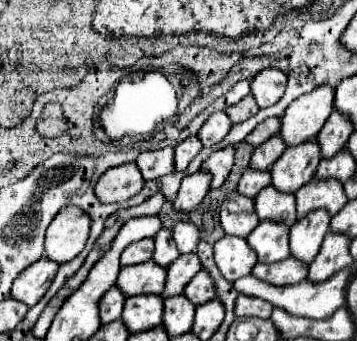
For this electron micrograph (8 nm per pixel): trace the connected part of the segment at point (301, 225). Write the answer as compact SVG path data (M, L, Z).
M327 209L309 211L291 227L291 255L303 263L311 263L321 249L325 233L329 231L331 215Z

